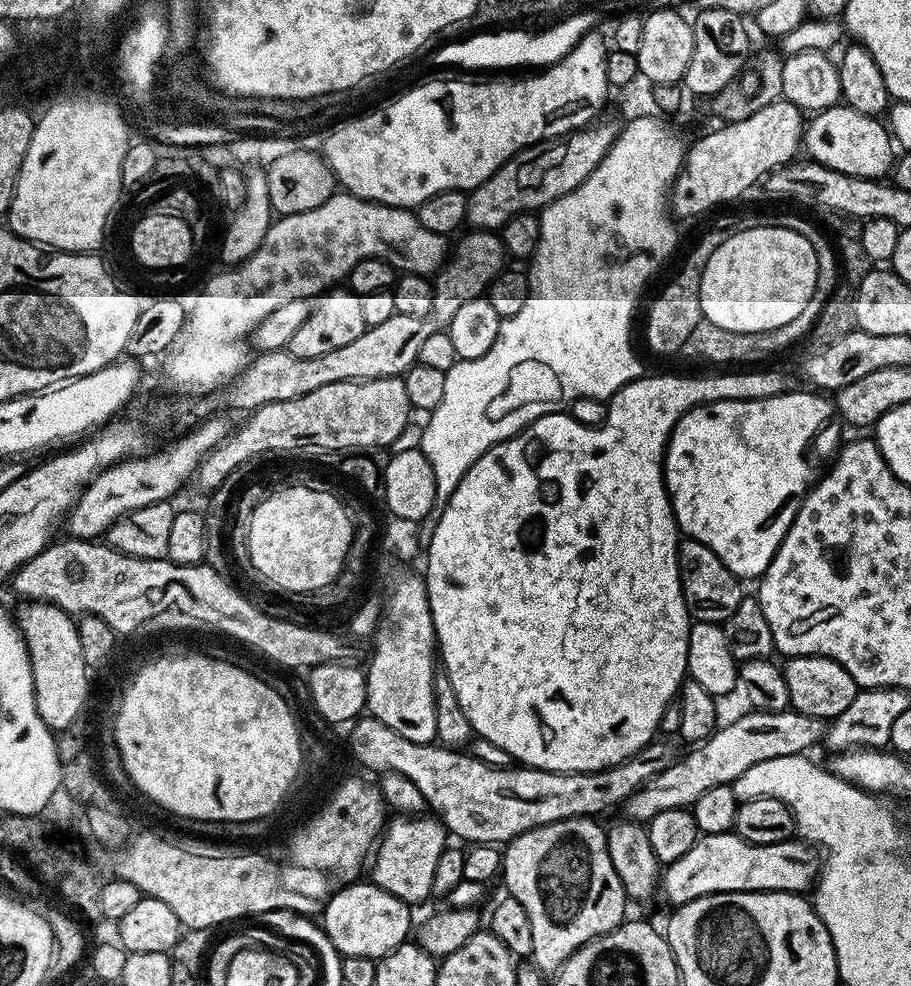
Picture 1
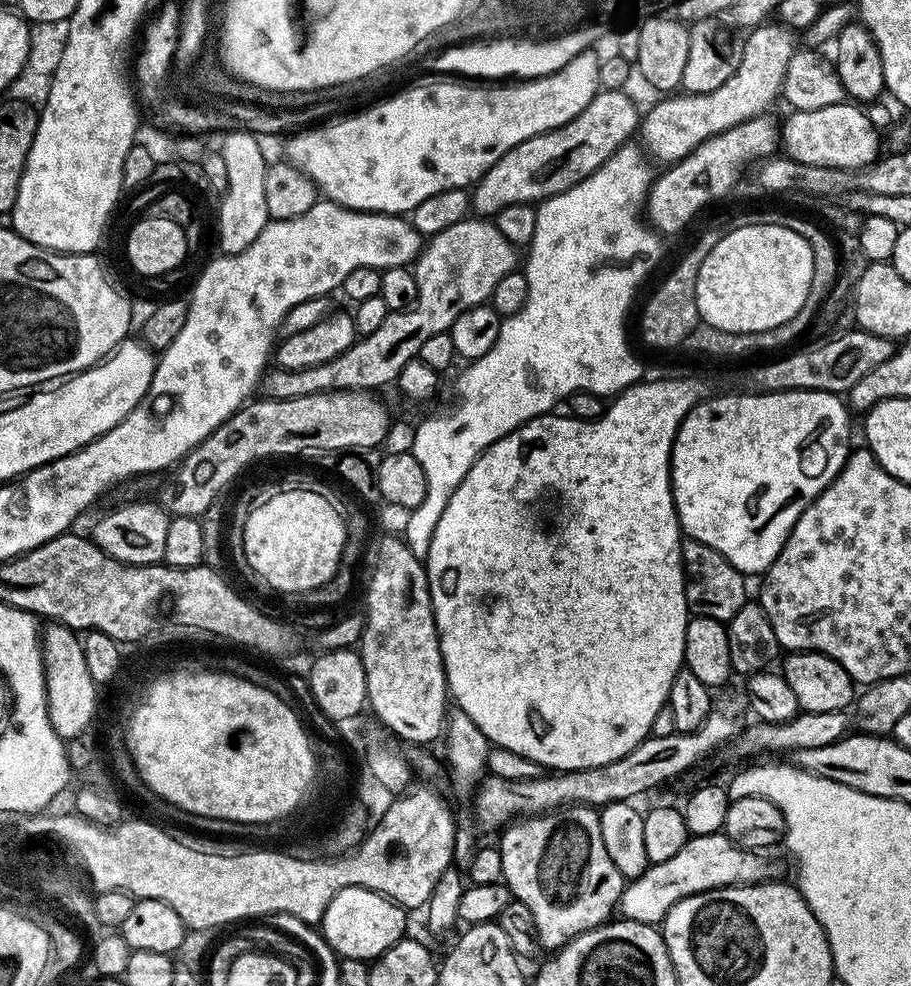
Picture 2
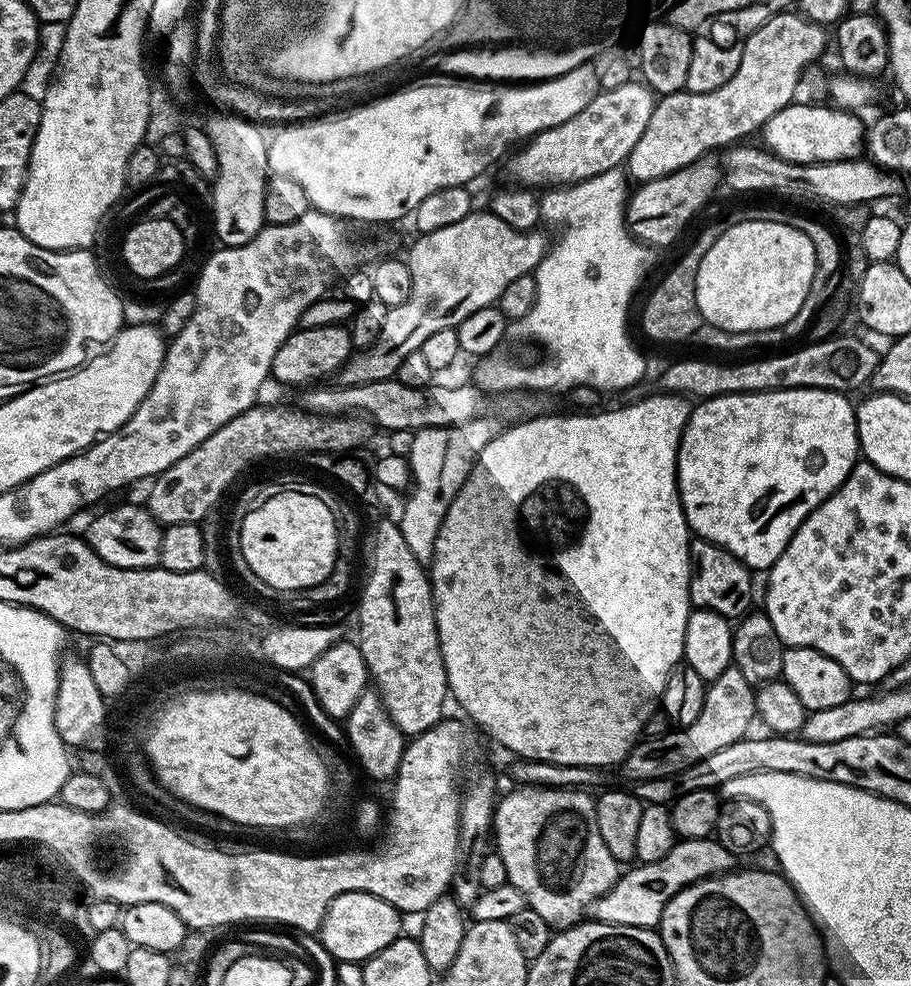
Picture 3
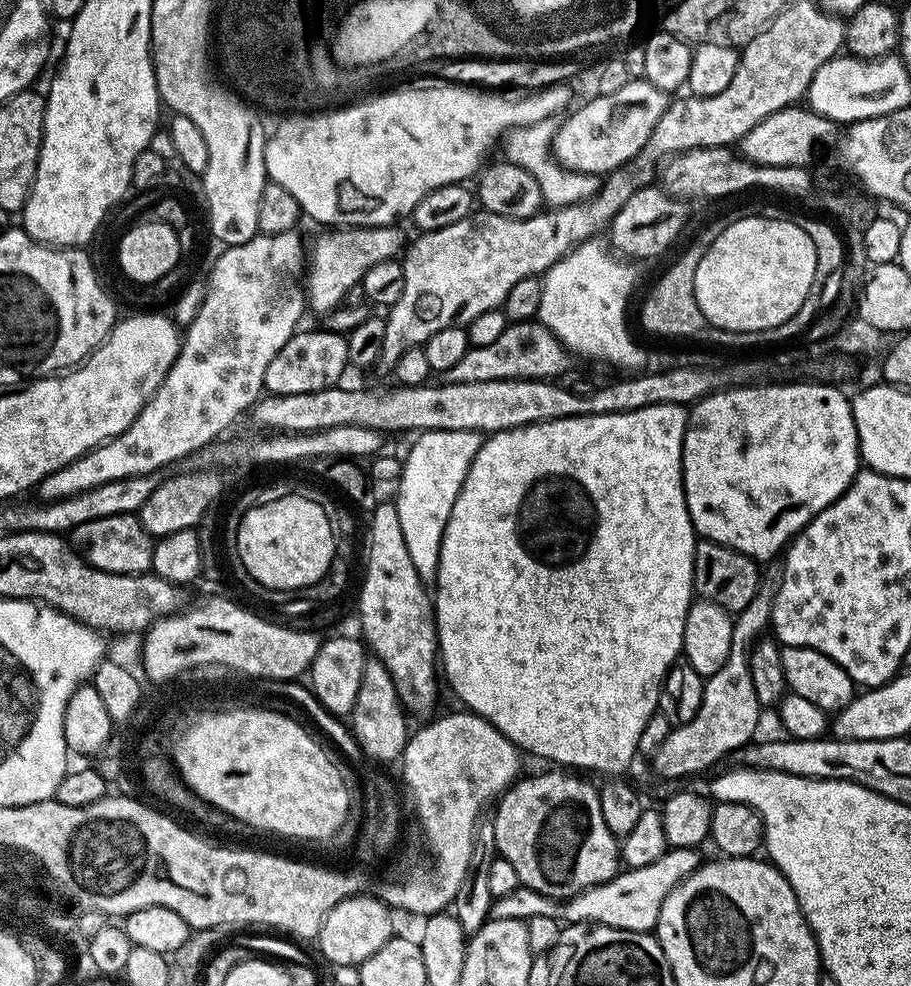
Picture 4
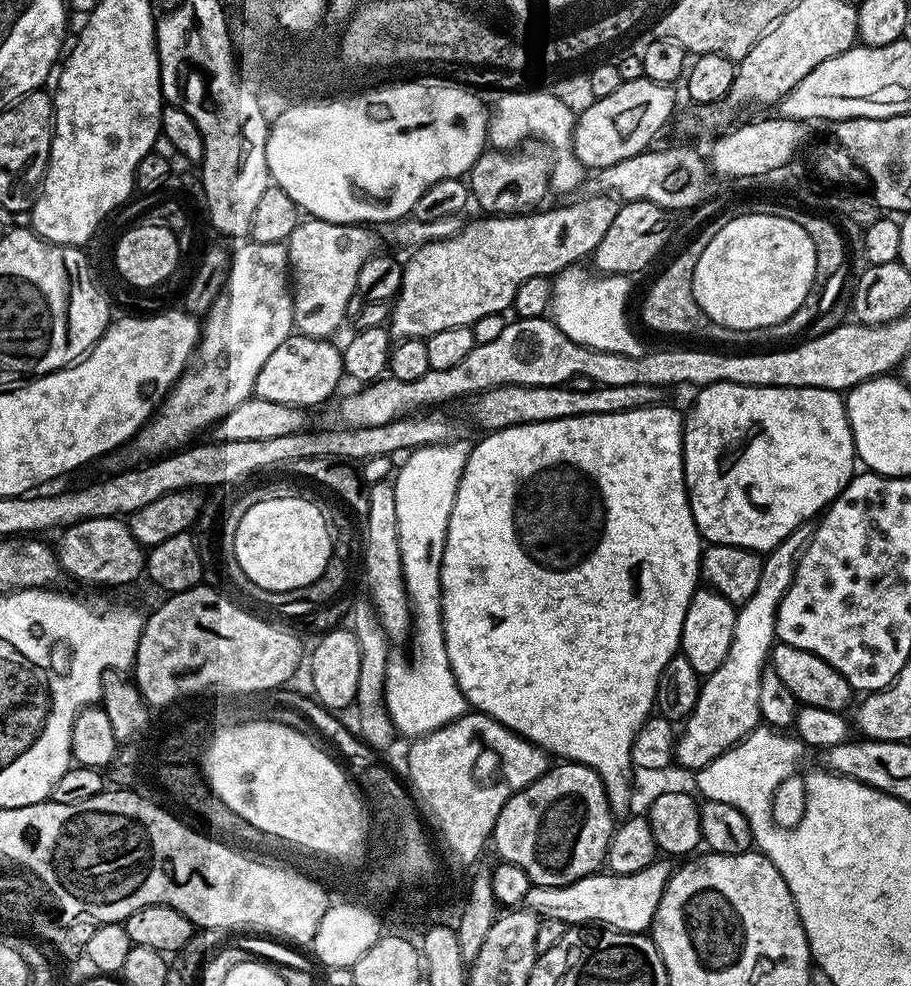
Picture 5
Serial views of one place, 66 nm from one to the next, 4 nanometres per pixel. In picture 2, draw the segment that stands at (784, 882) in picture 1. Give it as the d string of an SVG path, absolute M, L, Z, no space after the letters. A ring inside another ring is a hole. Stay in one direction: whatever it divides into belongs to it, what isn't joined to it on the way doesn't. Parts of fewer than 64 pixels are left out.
M723 831L705 836L689 835L686 846L666 862L649 864L640 876L631 877L620 895L618 912L625 920L653 926L663 925L666 914L682 898L715 888L733 888L735 884L758 884L769 879L772 868L756 850L740 848Z

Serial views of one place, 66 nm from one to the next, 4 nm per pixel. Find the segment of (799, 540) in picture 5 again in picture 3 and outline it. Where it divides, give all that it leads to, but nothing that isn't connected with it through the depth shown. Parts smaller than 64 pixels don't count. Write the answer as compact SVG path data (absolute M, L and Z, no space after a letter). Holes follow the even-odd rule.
M730 667L705 687L702 714L698 714L695 722L685 728L669 730L662 736L641 739L624 757L622 769L632 782L678 774L722 750L722 746L745 739L750 732L748 727L756 719L756 688L745 678L742 670Z

